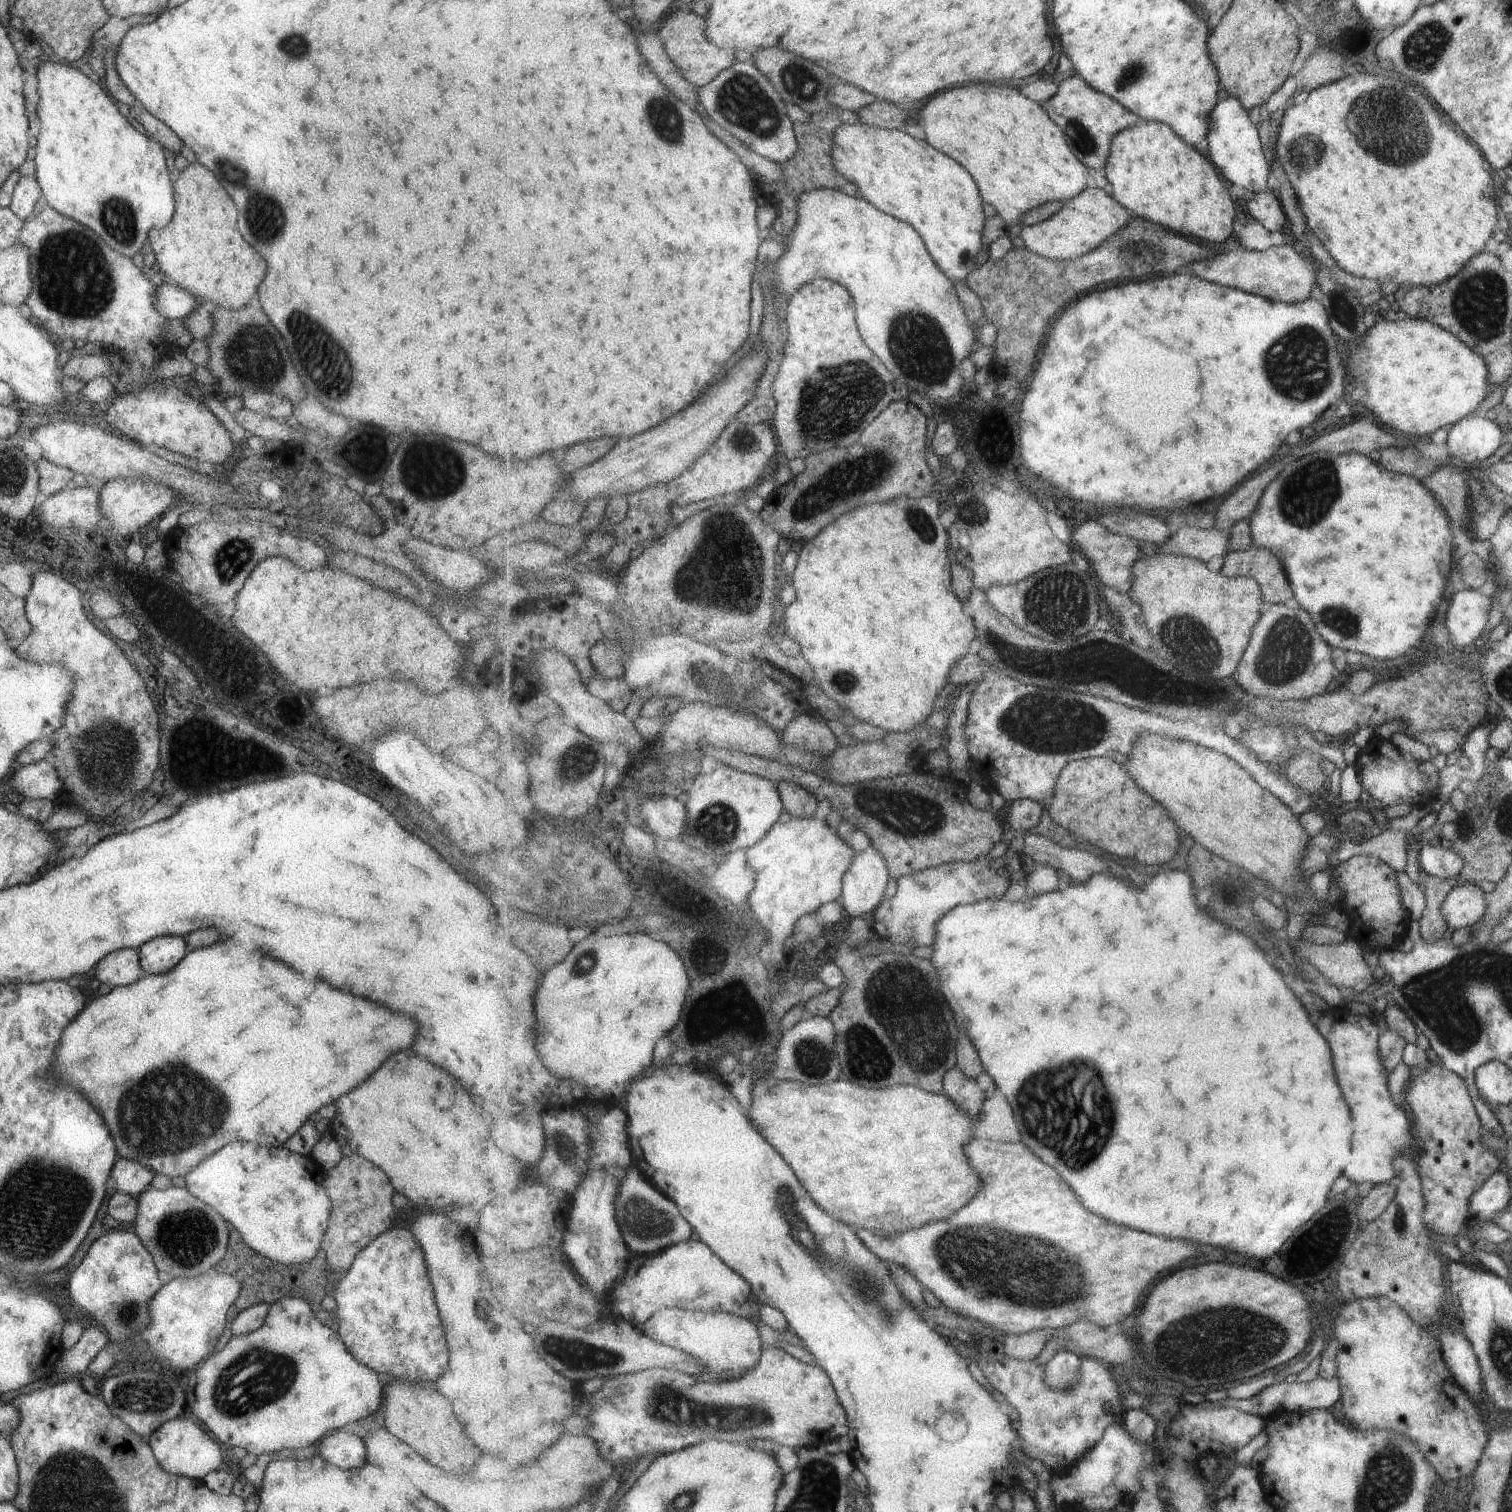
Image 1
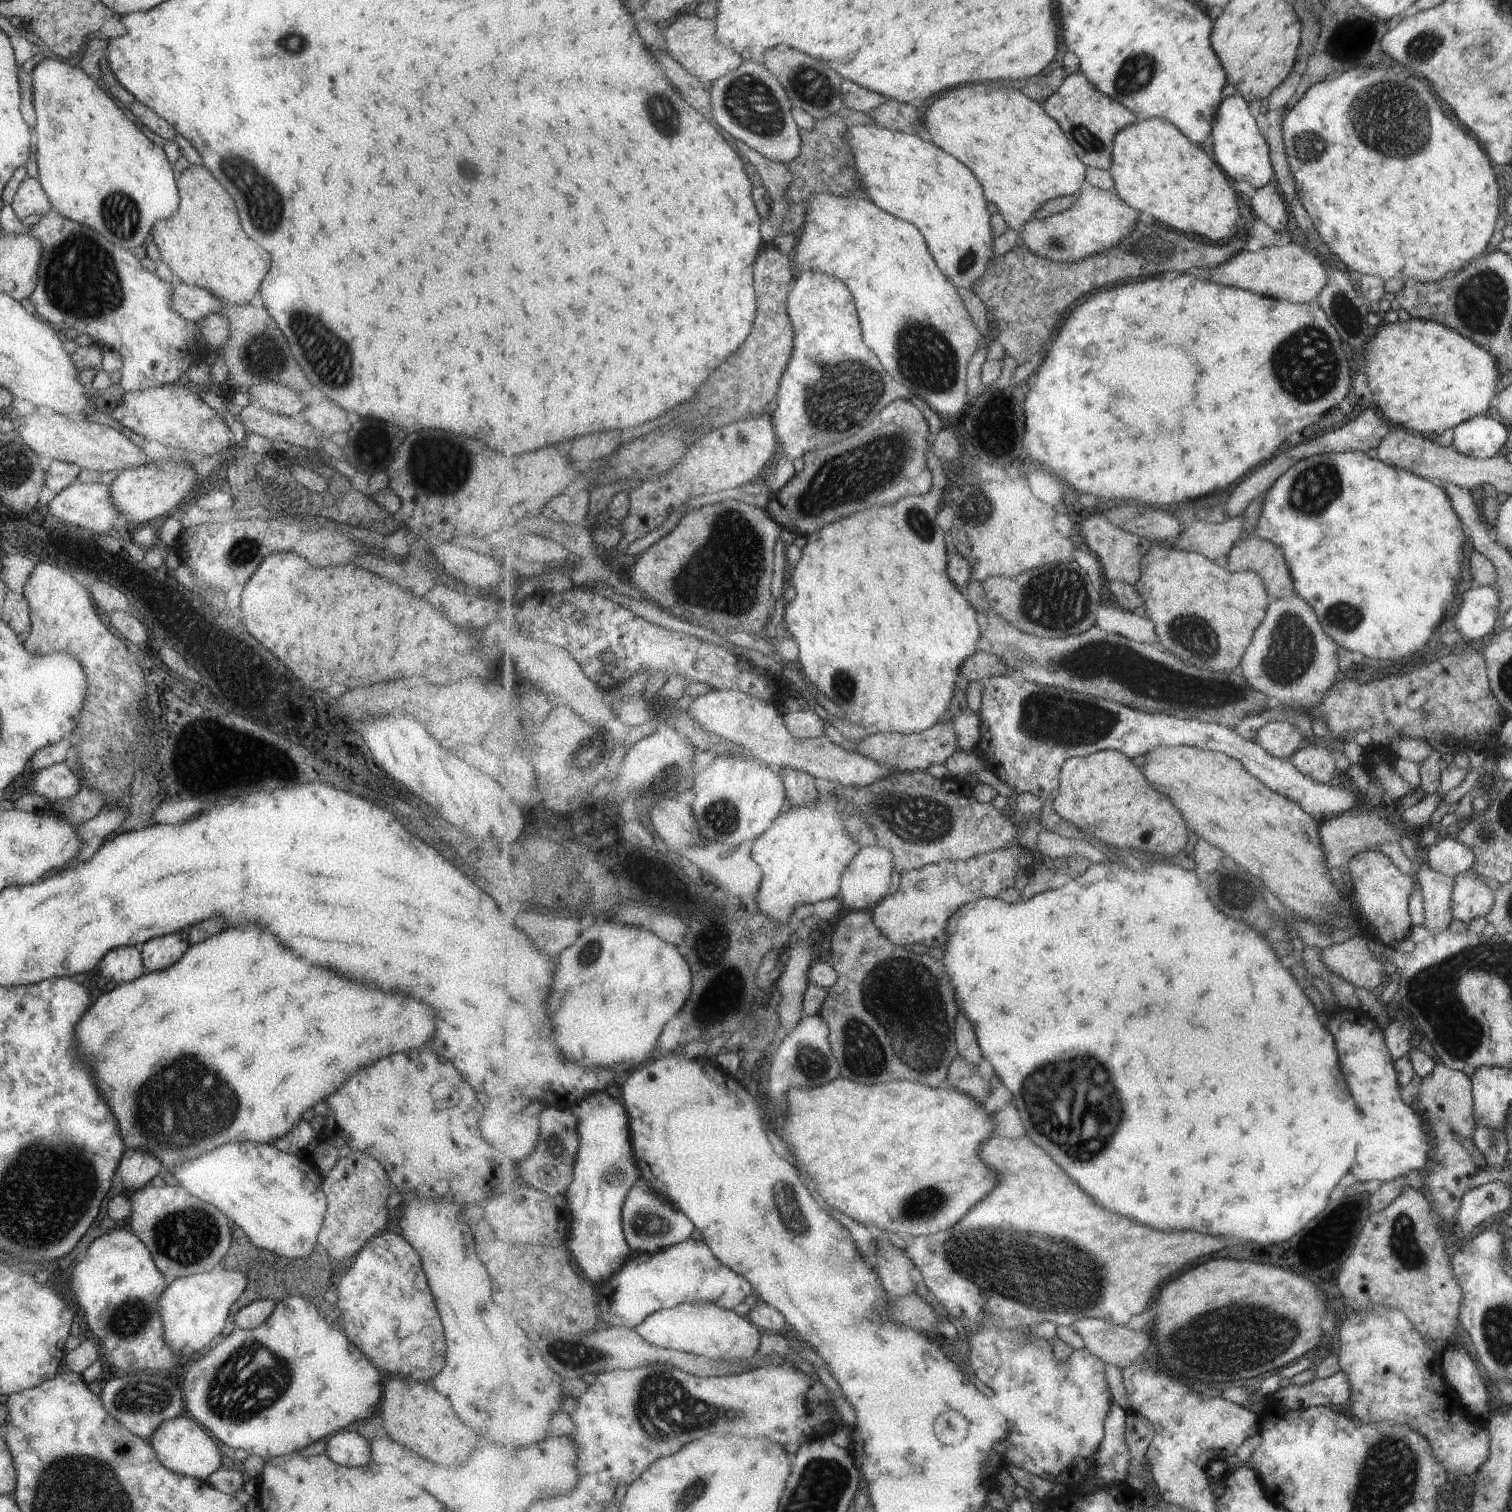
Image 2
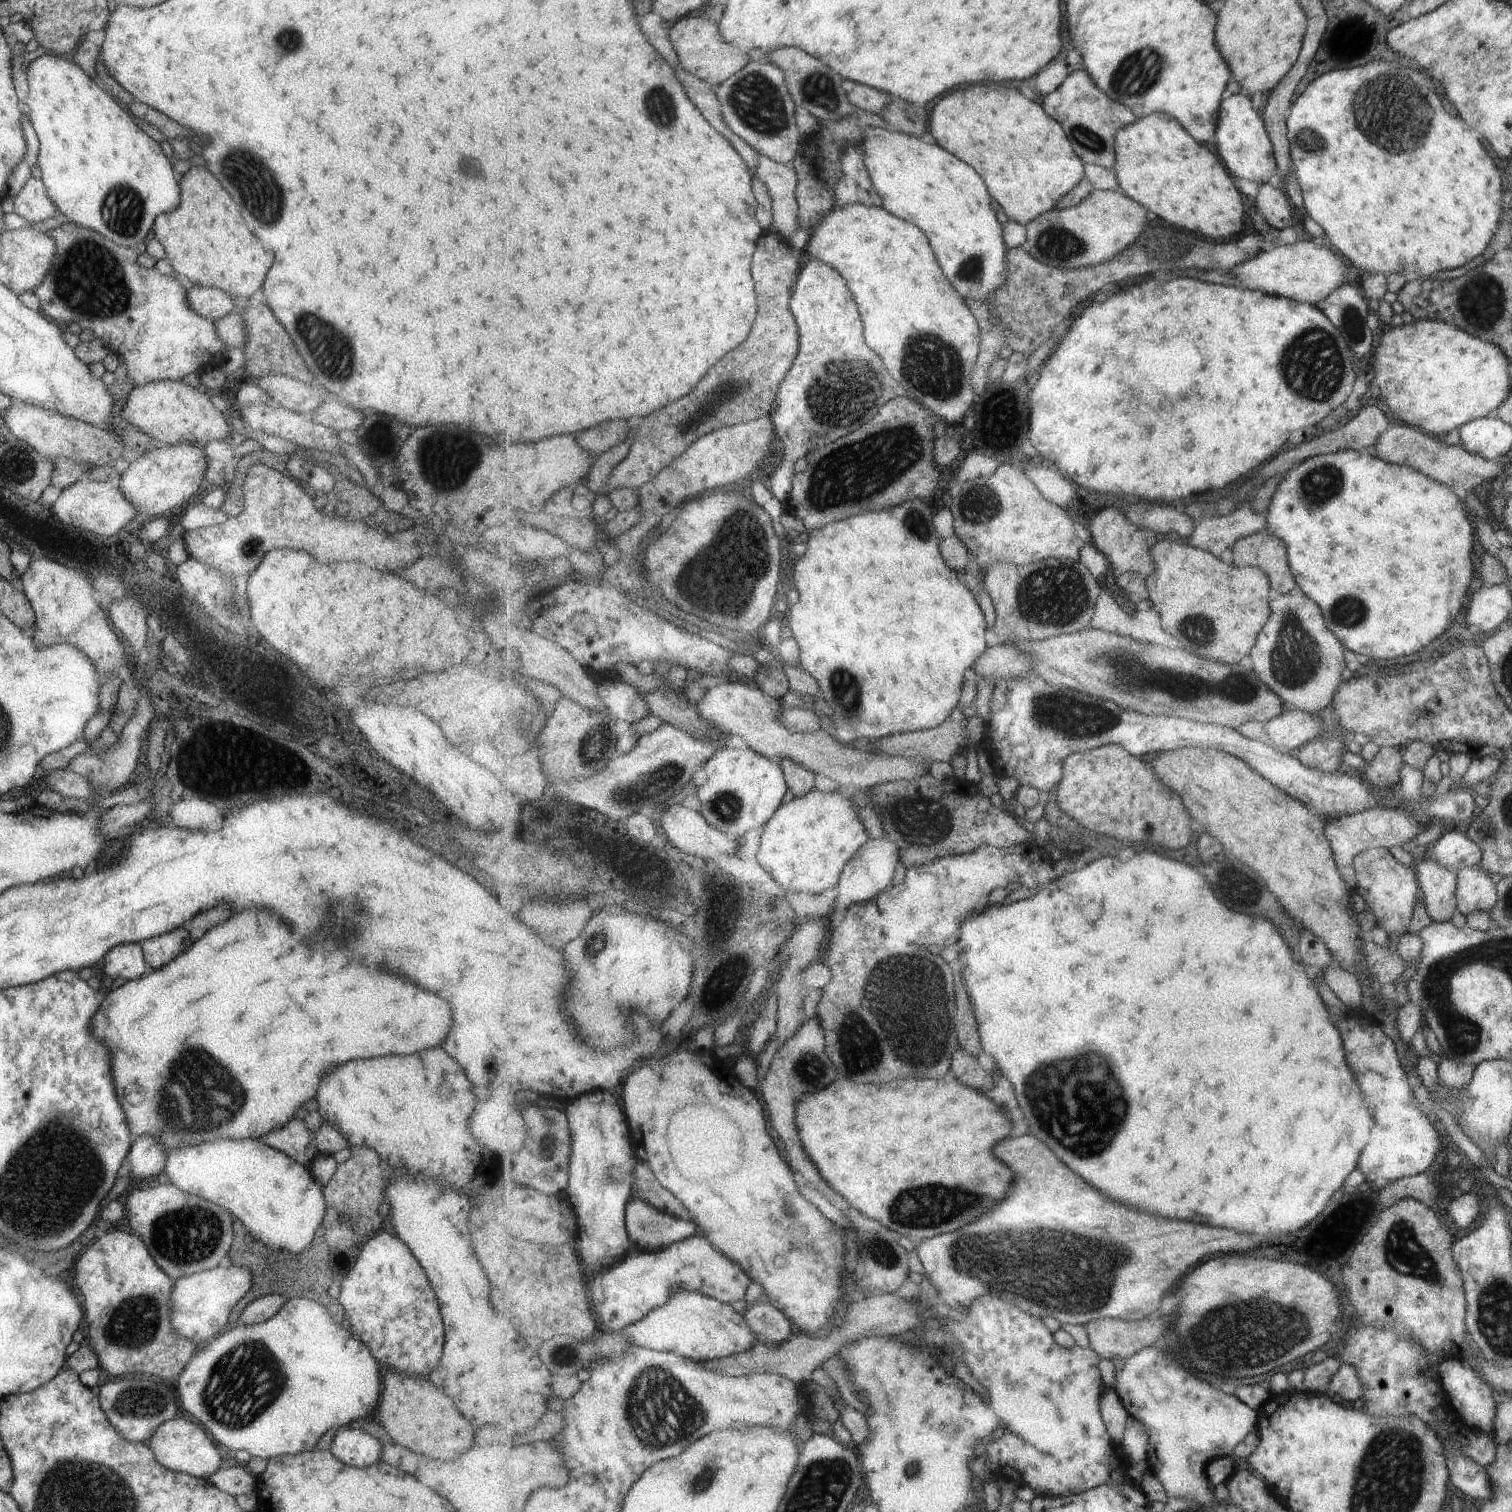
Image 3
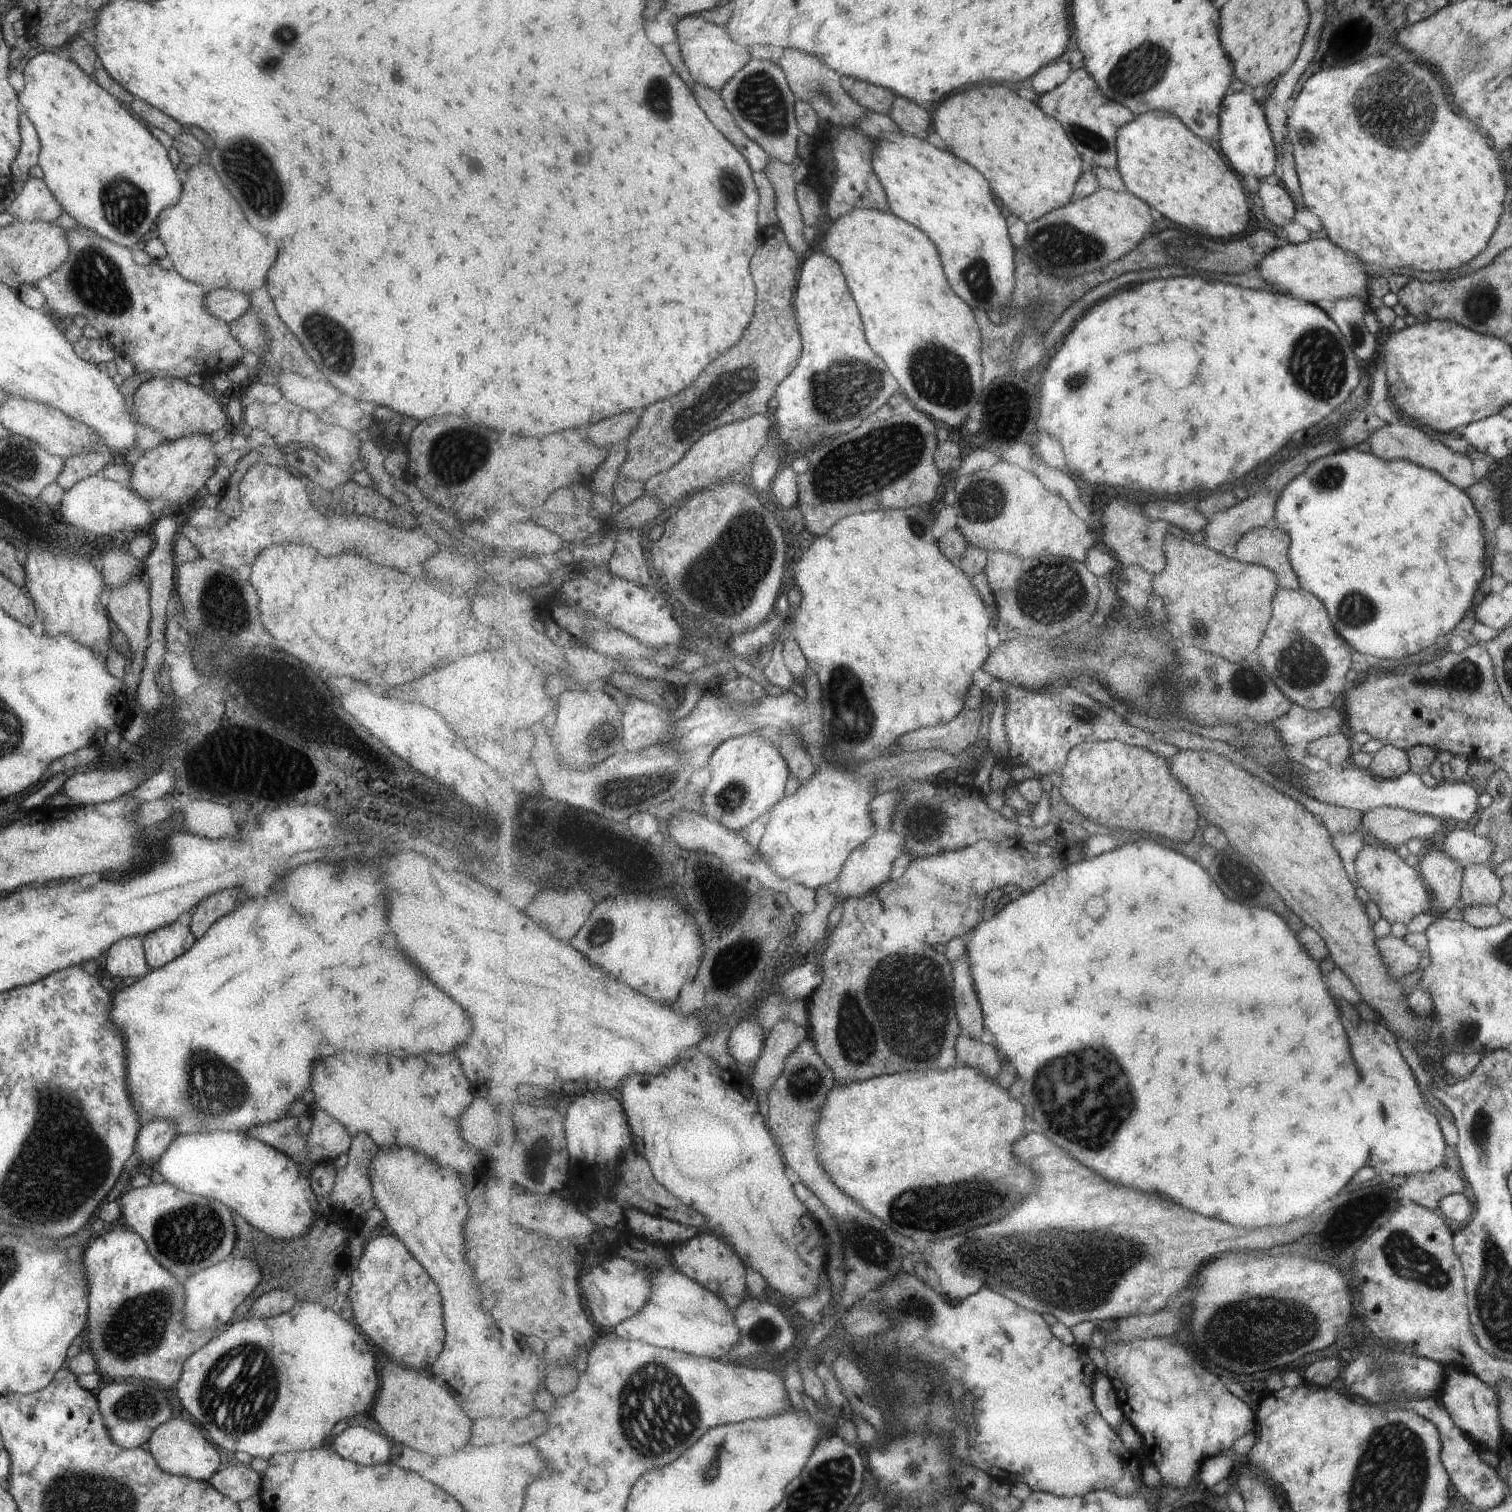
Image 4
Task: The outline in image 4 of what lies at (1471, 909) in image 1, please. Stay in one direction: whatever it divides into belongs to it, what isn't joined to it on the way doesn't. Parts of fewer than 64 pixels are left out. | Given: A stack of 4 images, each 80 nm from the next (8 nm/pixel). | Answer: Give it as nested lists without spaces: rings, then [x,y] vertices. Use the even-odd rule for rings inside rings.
[[[1487,864],[1467,865],[1462,868],[1458,900],[1465,906],[1493,906],[1502,890],[1500,879]]]

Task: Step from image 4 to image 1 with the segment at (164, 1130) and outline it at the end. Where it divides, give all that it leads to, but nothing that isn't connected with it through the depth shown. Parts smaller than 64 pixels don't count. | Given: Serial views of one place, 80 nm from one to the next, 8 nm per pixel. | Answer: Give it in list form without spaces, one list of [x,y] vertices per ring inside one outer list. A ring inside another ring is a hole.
[[[117,1158],[110,1170],[110,1176],[115,1181],[115,1188],[120,1193],[137,1197],[146,1188],[154,1176],[148,1168],[131,1159]]]

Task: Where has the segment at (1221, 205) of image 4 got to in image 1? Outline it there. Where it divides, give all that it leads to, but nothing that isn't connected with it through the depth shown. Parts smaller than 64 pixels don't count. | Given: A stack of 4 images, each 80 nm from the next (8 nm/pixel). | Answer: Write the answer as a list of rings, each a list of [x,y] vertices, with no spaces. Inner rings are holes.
[[[1144,121],[1120,132],[1112,140],[1111,154],[1103,171],[1113,186],[1110,195],[1135,214],[1135,217],[1160,224],[1206,245],[1227,245],[1227,238],[1234,234],[1235,216],[1244,218],[1241,210],[1235,210],[1235,202],[1216,166],[1203,158],[1193,145],[1187,144],[1168,124]]]

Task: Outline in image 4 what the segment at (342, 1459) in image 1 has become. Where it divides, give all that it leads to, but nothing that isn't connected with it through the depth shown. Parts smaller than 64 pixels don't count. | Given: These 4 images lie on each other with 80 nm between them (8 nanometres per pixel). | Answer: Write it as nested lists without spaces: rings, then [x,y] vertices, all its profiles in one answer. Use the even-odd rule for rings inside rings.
[[[358,1426],[343,1429],[331,1446],[341,1458],[363,1466],[385,1462],[391,1448],[389,1438]]]

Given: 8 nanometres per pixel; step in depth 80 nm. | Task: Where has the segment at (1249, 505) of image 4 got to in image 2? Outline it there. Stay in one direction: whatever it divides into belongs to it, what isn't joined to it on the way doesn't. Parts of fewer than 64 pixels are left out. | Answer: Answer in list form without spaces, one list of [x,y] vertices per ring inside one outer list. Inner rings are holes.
[[[1241,516],[1218,524],[1194,521],[1184,526],[1177,539],[1170,542],[1178,551],[1201,553],[1212,561],[1218,556],[1228,556],[1234,544],[1244,533]]]

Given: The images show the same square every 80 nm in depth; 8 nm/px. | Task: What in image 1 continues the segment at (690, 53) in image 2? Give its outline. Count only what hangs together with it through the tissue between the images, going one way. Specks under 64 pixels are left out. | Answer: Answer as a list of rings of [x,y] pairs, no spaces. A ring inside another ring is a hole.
[[[677,10],[670,14],[659,28],[658,36],[664,44],[669,58],[677,65],[681,76],[694,87],[703,88],[712,83],[724,70],[731,68],[735,60],[735,49],[721,47],[708,39],[707,20],[692,11]]]

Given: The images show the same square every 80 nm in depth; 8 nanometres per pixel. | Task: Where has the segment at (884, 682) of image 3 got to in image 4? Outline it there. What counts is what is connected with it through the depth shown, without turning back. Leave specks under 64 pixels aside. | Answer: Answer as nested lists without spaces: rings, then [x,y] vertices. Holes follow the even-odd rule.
[[[909,507],[906,509],[885,509],[875,512],[865,512],[865,514],[854,514],[841,519],[834,524],[825,536],[816,537],[810,546],[803,552],[795,567],[795,576],[799,590],[805,592],[805,598],[796,608],[791,608],[788,618],[793,621],[793,636],[802,648],[810,670],[816,672],[822,690],[821,701],[823,706],[822,731],[828,738],[827,746],[830,748],[830,758],[821,761],[819,764],[819,774],[815,775],[804,787],[799,787],[792,795],[785,795],[771,810],[765,820],[767,834],[763,836],[761,842],[761,854],[765,854],[769,860],[768,865],[773,872],[776,872],[784,879],[791,879],[814,891],[828,885],[840,878],[841,871],[851,856],[851,853],[869,842],[875,835],[879,835],[879,830],[872,822],[869,803],[872,801],[873,786],[868,781],[853,777],[847,770],[846,764],[855,759],[864,761],[883,754],[890,754],[889,748],[897,744],[900,736],[922,729],[934,727],[948,723],[959,716],[965,708],[965,696],[969,692],[969,686],[973,682],[975,670],[983,670],[987,663],[990,652],[989,642],[987,642],[987,632],[991,626],[991,613],[987,606],[983,604],[977,588],[960,569],[953,566],[952,560],[945,558],[945,553],[941,552],[939,540],[933,534],[934,515],[925,507]]]

